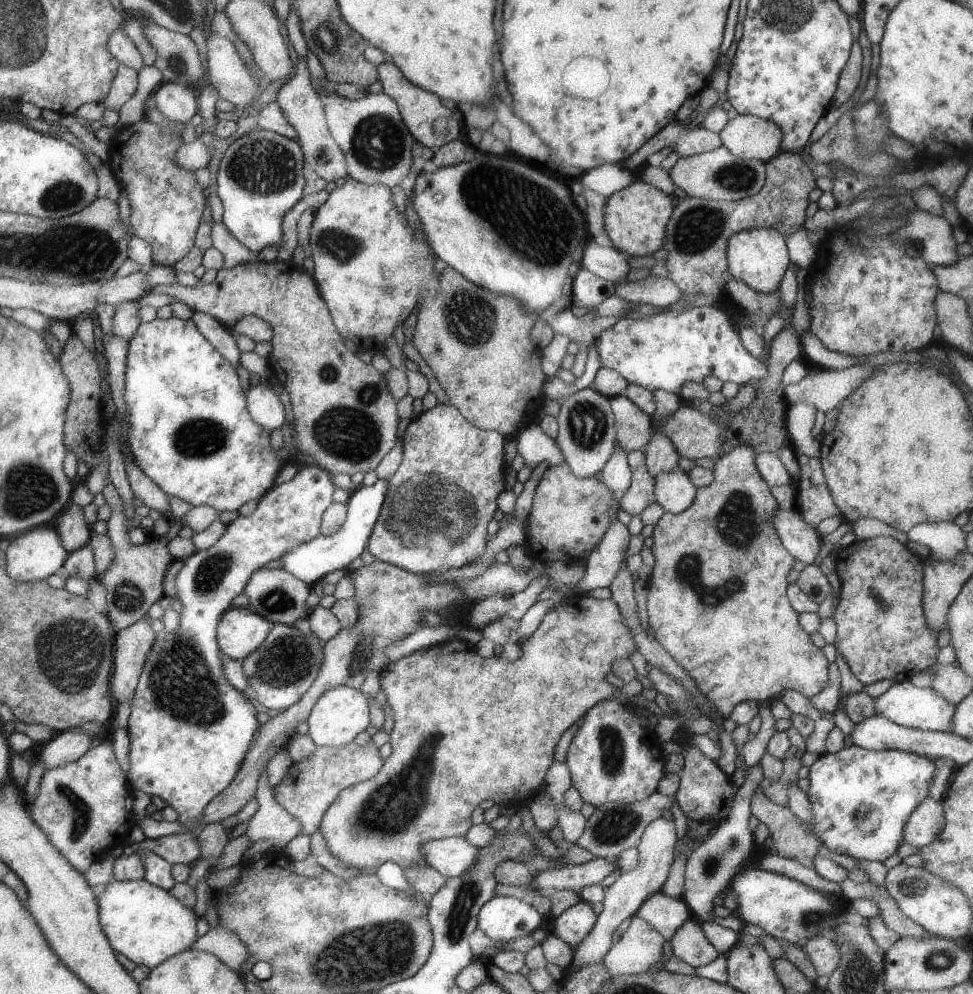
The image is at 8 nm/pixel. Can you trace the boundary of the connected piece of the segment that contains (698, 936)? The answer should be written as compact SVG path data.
M686 919L669 941L673 946L673 955L696 969L716 960L720 954L694 920Z

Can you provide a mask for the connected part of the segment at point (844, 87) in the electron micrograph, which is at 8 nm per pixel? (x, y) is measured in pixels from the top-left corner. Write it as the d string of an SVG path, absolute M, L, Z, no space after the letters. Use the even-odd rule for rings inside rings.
M858 35L854 39L851 46L851 53L848 62L842 69L840 78L838 79L838 90L832 97L832 108L836 109L846 102L855 92L862 76L862 64L864 64L862 46L858 42Z

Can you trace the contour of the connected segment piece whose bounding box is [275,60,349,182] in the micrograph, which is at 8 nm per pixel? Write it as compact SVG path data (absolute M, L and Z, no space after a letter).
M307 60L298 61L296 70L297 73L275 93L278 106L282 109L284 118L296 131L298 142L305 151L306 162L314 168L314 172L326 182L344 179L349 174L345 154L327 127L325 106L313 87Z

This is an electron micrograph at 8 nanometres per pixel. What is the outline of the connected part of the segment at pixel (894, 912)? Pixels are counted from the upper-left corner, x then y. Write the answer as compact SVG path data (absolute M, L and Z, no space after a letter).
M844 879L840 886L842 887L843 898L848 903L856 899L870 899L879 906L880 916L886 923L886 926L897 932L901 937L925 937L928 934L917 922L908 918L898 906L896 899L887 891L886 887L865 882L856 884L852 880Z

